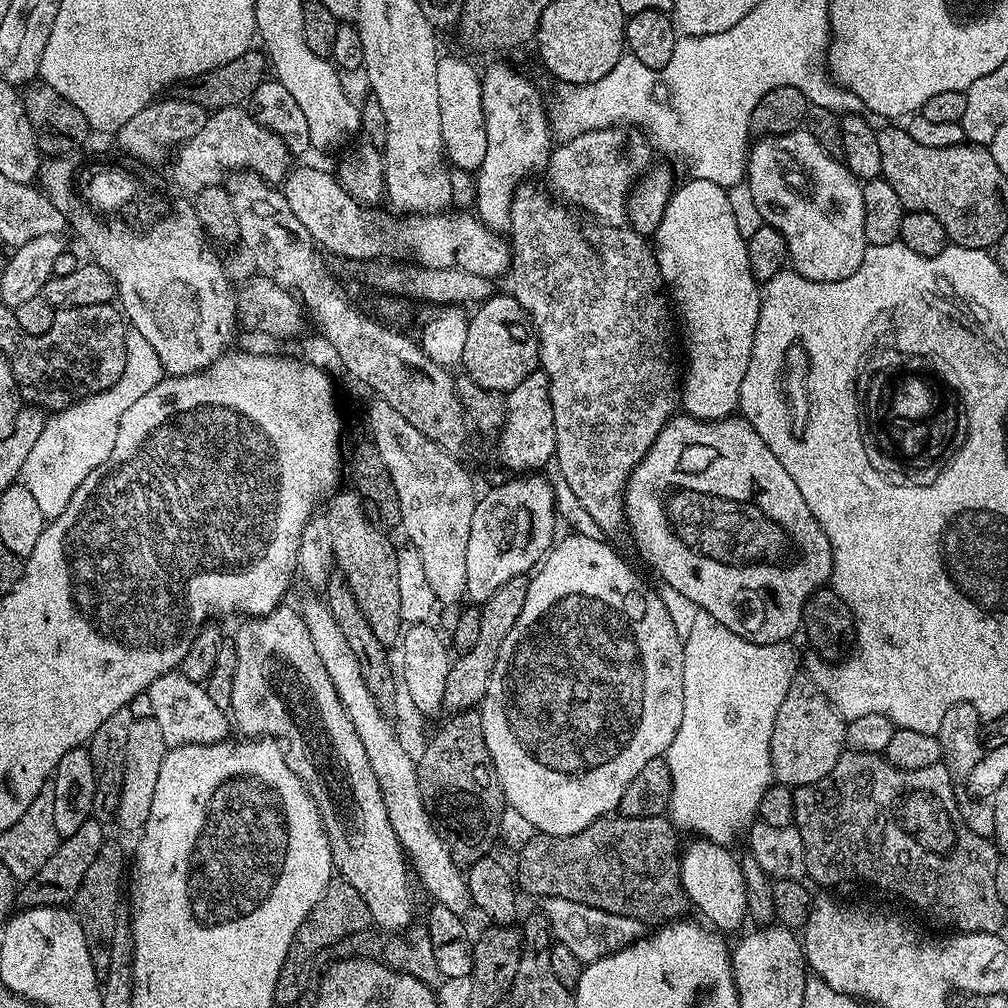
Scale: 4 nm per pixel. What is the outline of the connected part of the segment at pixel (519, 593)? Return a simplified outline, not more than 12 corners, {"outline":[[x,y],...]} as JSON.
{"outline":[[528,576],[498,586],[480,608],[474,650],[448,665],[445,709],[472,710],[490,686]]}

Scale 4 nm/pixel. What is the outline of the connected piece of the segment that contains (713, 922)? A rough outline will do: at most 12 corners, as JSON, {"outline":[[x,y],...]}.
{"outline":[[692,841],[678,860],[684,894],[713,929],[748,915],[740,861]]}

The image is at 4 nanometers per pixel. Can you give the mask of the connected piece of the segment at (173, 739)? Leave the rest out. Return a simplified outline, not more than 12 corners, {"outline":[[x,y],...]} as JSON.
{"outline":[[177,670],[147,693],[165,745],[218,744],[229,717]]}

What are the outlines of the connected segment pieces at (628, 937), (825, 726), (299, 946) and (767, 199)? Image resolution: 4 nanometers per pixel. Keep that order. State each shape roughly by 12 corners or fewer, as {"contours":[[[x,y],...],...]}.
{"contours":[[[549,896],[553,941],[581,965],[635,944],[643,920]],[[793,679],[774,718],[773,777],[826,778],[844,717],[812,679]],[[329,884],[296,931],[276,1004],[296,1005],[319,952],[371,924],[362,894]],[[806,130],[751,145],[746,189],[791,267],[869,246],[861,181]]]}

